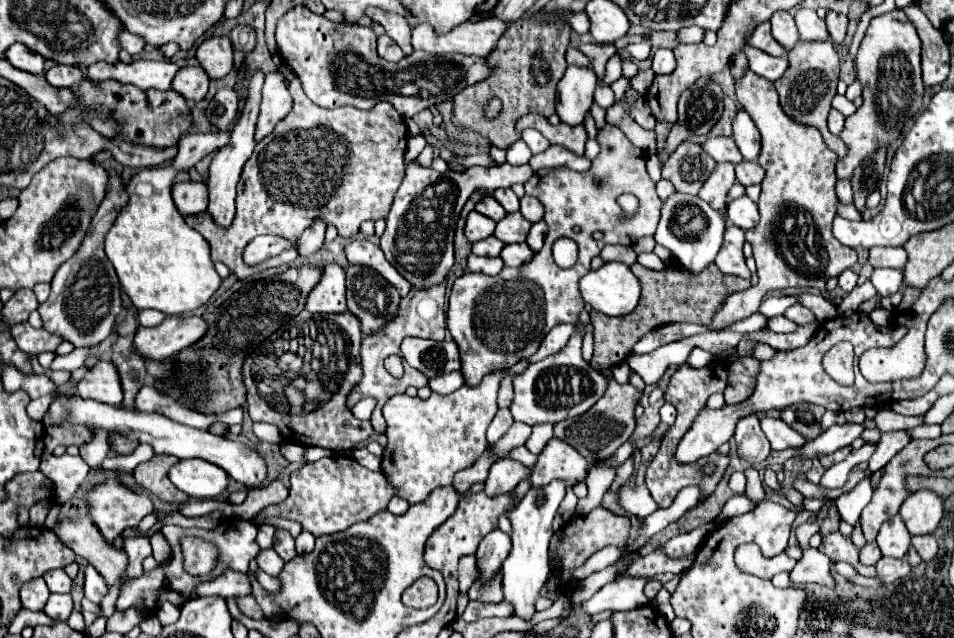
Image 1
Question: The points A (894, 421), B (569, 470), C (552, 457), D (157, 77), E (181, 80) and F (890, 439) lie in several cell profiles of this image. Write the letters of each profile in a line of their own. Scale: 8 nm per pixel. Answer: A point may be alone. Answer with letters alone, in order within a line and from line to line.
A
B C
D
E
F

